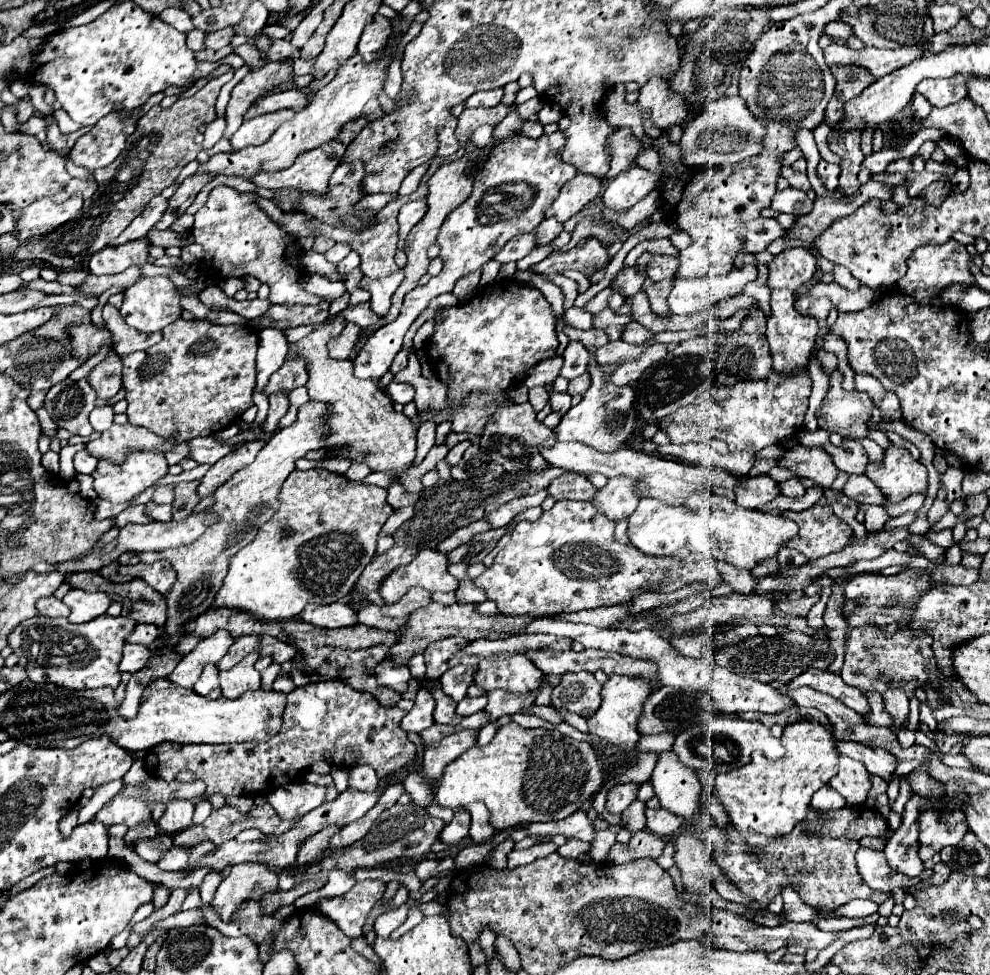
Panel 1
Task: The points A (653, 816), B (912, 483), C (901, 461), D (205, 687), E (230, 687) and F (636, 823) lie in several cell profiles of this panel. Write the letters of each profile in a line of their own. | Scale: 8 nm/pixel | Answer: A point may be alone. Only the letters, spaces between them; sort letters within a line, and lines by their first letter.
A
B C
D
E
F

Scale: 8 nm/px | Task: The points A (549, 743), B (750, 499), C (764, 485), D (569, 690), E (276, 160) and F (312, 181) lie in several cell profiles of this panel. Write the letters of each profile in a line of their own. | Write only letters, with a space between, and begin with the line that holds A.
A
B C
D
E
F

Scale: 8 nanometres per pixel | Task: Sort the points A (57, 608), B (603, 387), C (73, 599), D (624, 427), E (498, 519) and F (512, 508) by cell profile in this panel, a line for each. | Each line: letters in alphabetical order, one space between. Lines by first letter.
A
B D
C
E F

